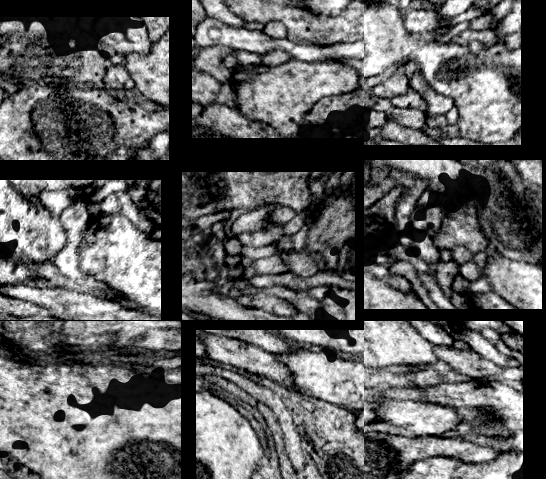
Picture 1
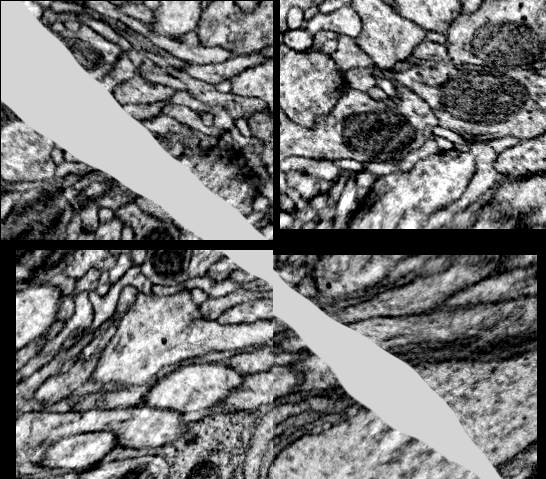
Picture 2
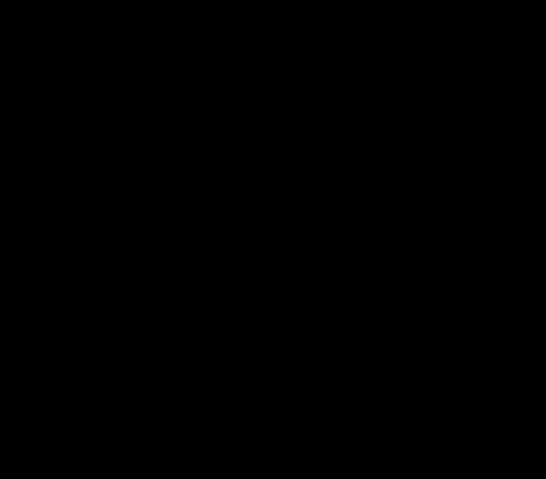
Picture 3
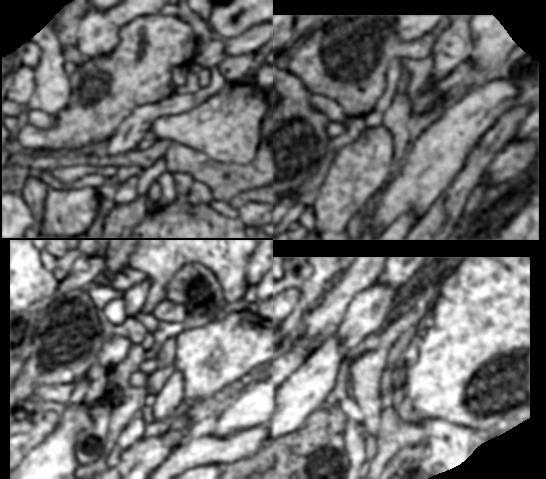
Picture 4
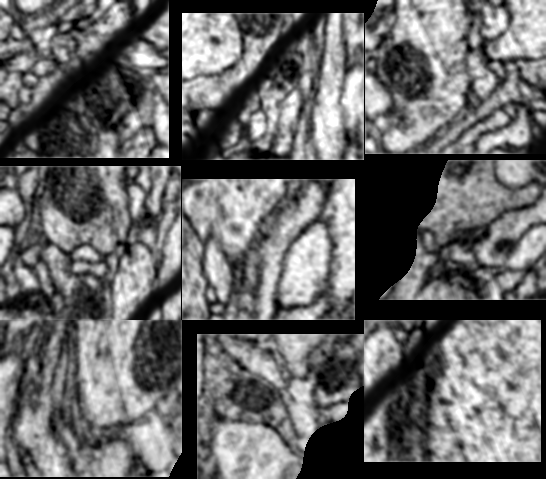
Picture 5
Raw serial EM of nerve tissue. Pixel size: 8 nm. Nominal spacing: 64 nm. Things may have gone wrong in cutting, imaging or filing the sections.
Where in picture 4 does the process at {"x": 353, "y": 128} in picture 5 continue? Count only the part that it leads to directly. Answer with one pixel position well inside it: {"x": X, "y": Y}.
{"x": 368, "y": 312}

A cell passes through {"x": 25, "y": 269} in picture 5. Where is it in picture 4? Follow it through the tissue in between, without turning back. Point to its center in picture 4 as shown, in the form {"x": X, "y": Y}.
{"x": 266, "y": 75}

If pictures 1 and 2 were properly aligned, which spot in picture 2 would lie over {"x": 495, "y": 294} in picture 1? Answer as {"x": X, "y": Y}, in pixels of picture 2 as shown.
{"x": 60, "y": 319}

